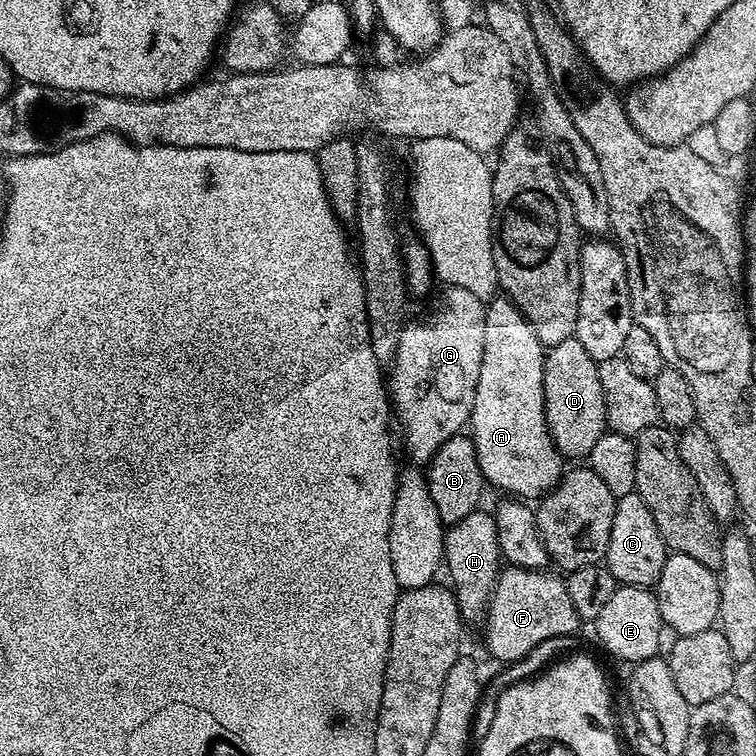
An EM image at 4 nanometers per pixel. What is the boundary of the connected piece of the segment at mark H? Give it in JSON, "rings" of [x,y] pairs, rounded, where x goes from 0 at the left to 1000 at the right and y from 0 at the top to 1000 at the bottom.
{"rings":[[[631,675],[616,680],[611,690],[591,694],[587,705],[586,745],[593,751],[595,776],[603,786],[608,816],[615,827],[634,827],[642,819],[646,798],[656,782],[656,767],[664,755],[664,737],[659,722],[656,685],[649,676]]]}

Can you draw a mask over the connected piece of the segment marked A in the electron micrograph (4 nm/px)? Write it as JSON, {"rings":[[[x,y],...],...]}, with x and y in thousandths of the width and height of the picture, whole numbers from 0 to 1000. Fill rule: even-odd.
{"rings":[[[661,389],[644,398],[643,437],[638,451],[638,484],[632,495],[632,511],[627,521],[622,575],[630,599],[632,616],[642,636],[659,649],[693,664],[709,664],[721,656],[741,636],[749,623],[749,608],[735,593],[730,575],[725,570],[722,542],[720,541],[720,472],[722,462],[714,454],[706,431],[680,405],[671,392]]]}

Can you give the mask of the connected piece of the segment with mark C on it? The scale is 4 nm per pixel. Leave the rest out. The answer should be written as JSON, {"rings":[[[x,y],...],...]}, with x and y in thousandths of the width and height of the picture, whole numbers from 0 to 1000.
{"rings":[[[841,651],[819,657],[812,675],[812,696],[807,696],[807,722],[802,737],[802,750],[807,759],[812,759],[816,774],[832,772],[840,778],[866,774],[885,734],[886,726],[865,690],[865,680],[860,680],[860,669],[854,669]]]}

